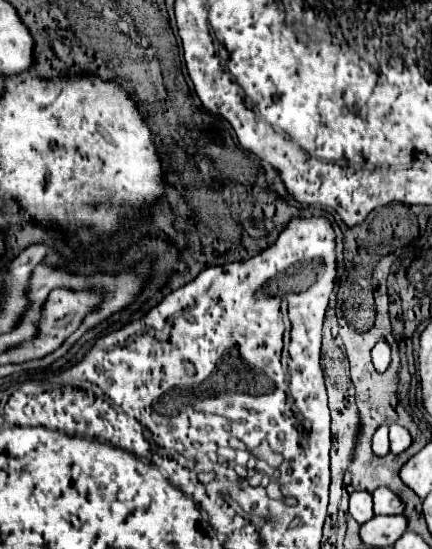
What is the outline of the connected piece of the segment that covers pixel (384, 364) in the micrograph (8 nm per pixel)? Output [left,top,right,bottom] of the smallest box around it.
[371,341,391,373]

